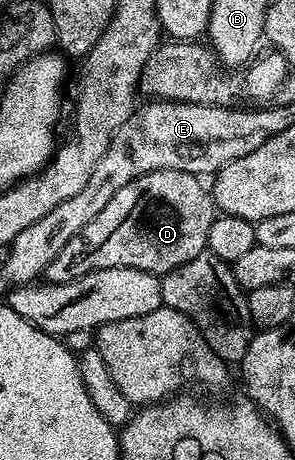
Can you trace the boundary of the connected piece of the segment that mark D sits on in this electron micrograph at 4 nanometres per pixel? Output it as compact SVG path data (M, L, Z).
M161 169L145 173L132 183L120 187L108 207L84 227L52 259L44 274L47 282L71 281L97 269L136 267L140 271L164 274L207 252L208 227L216 216L213 196L192 173Z

